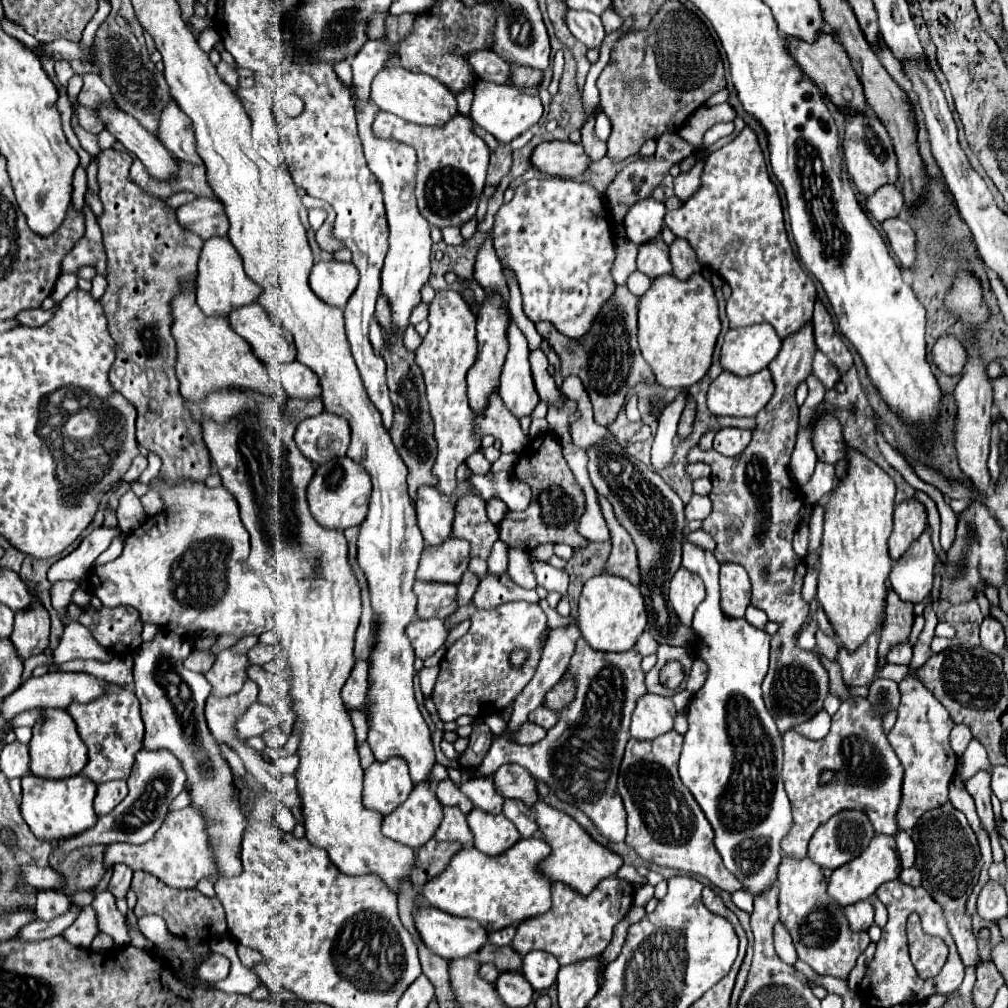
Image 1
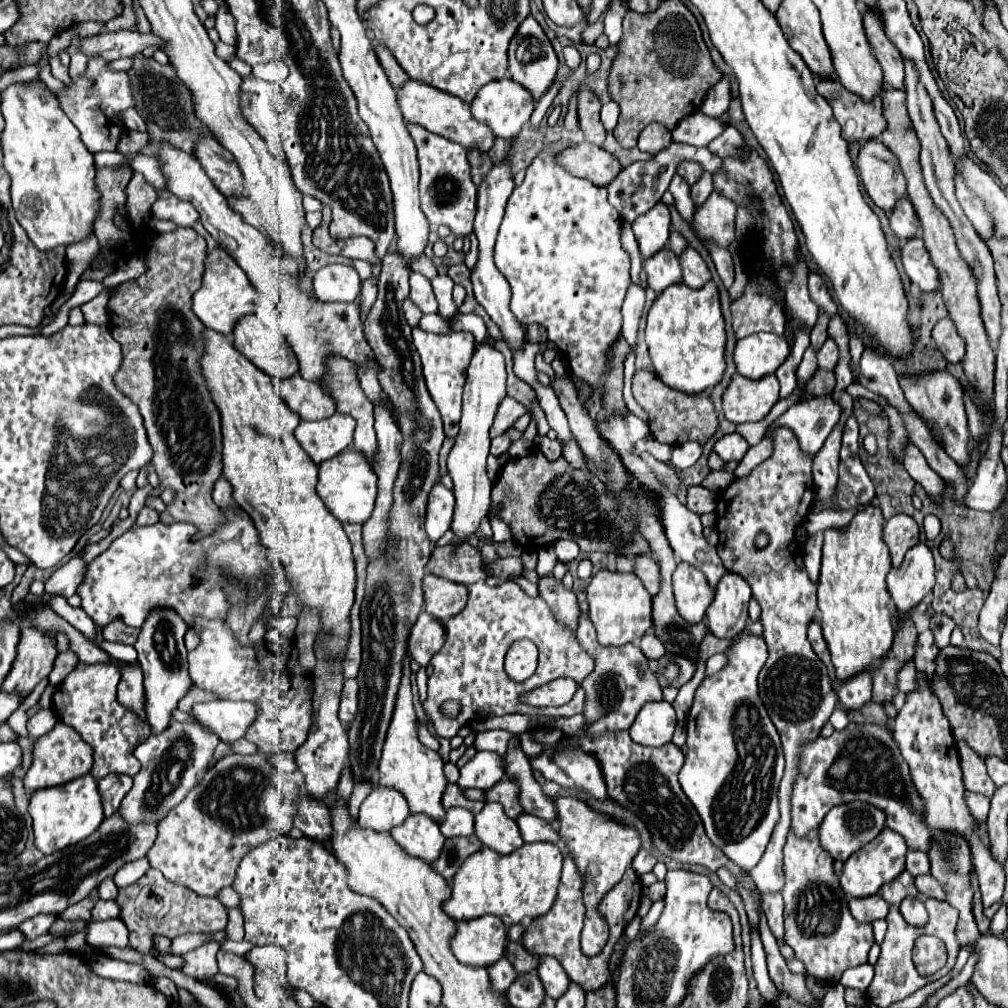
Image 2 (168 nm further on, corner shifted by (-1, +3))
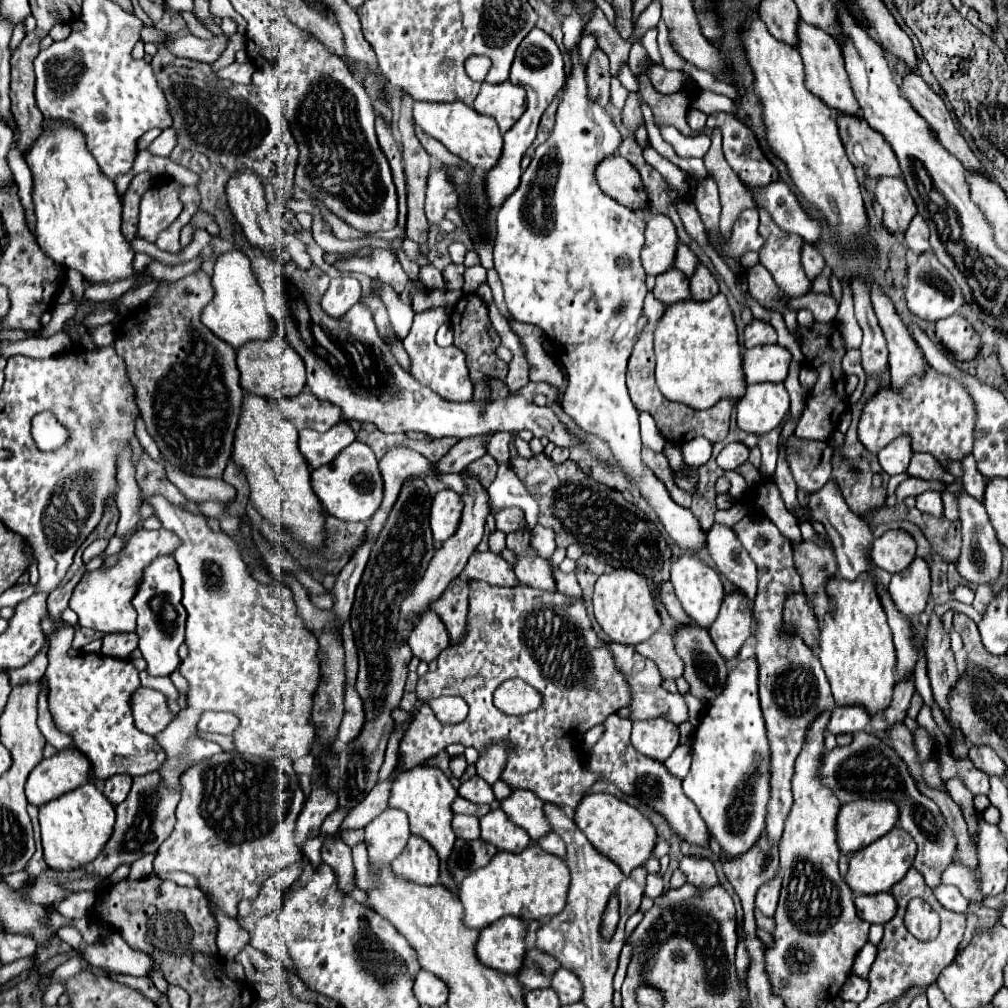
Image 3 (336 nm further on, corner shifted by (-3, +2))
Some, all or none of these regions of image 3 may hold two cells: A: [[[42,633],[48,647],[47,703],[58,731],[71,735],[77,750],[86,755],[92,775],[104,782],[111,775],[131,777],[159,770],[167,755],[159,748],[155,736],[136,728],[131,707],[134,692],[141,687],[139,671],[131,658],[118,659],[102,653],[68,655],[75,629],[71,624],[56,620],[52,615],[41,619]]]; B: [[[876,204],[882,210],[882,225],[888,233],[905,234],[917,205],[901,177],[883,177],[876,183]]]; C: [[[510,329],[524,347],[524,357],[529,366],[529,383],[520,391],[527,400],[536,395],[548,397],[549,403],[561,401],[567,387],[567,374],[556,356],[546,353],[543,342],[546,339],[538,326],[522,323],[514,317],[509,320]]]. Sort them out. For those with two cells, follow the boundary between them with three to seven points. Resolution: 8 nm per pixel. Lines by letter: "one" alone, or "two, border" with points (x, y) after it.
A: one
B: one
C: two, border (529, 382), (549, 382), (558, 391), (559, 400)

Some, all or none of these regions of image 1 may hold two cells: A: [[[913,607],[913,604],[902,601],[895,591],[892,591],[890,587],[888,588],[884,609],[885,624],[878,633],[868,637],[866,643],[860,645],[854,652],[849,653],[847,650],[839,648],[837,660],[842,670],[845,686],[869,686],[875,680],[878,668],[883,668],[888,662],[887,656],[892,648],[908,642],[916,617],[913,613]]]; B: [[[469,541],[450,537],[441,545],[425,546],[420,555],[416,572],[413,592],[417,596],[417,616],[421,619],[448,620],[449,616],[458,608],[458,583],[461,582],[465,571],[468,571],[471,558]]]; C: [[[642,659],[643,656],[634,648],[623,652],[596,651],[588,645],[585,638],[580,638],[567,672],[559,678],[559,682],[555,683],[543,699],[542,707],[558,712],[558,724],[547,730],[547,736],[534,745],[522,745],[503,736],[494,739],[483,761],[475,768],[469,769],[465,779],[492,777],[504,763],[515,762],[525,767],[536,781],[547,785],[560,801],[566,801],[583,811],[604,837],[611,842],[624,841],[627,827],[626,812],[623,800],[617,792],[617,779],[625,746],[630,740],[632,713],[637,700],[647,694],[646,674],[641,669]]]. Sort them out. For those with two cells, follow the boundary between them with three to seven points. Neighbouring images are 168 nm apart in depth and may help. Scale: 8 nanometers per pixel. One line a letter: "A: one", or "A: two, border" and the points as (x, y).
A: two, border (877, 633), (877, 650), (878, 667)
B: two, border (416, 580), (437, 581), (457, 584)
C: two, border (567, 672), (569, 671), (575, 678), (575, 696), (568, 705), (558, 712)

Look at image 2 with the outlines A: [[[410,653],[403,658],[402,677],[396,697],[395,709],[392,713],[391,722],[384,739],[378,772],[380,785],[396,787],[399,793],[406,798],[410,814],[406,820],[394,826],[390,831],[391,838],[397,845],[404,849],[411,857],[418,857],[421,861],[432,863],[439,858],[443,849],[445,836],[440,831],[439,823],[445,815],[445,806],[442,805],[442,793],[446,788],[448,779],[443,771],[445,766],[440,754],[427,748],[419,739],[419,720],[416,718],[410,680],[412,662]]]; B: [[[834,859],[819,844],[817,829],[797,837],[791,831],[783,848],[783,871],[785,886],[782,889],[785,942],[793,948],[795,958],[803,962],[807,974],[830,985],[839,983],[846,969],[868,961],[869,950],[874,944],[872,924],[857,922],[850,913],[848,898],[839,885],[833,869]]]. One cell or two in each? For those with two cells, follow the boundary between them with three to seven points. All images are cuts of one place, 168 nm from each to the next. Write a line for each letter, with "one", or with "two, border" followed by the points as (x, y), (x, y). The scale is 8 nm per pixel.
A: two, border (411, 813), (423, 812), (439, 822)
B: one

